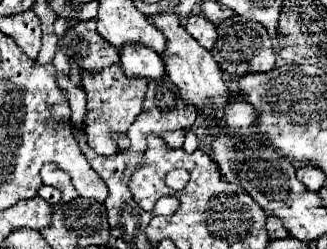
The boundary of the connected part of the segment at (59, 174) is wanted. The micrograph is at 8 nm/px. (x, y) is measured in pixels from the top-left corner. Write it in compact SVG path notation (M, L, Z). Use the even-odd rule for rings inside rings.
M46 163L40 171L40 177L44 181L44 185L52 185L56 189L62 191L62 203L72 201L74 197L78 197L78 191L72 185L72 179L68 173L64 173L62 169L58 169L58 165L50 165Z

